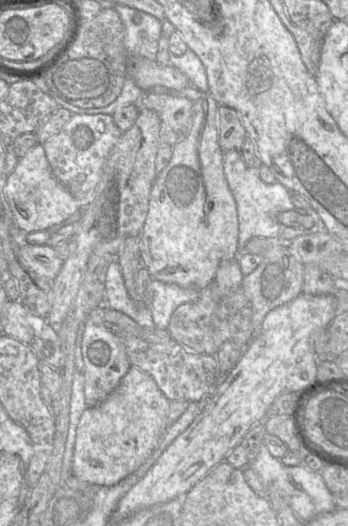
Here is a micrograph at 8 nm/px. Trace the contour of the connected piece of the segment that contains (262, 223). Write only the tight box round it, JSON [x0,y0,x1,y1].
[223,150,306,256]

